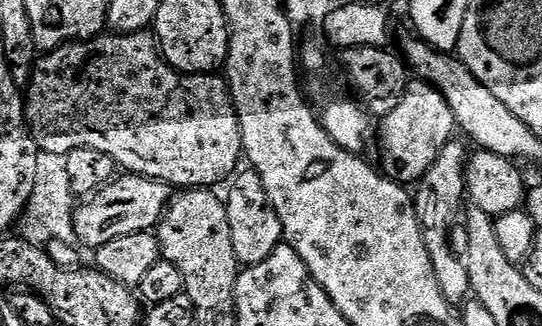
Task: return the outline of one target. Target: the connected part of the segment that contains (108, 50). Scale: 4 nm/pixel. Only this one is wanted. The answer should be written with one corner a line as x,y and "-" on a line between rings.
135,31
129,35
122,35
119,33
105,33
103,35
97,35
94,39
85,39
78,43
65,43
63,47
55,47
54,50
47,53
41,54
37,58
36,66
32,68
32,77
28,80
26,88
26,98
24,100
24,118
28,124
28,130
32,133
32,139
36,142
37,148
41,152
44,151
48,155
57,155
57,157
63,157
69,155
74,149
94,149
98,153
106,153
110,158
115,161
117,168
123,169
125,172
140,175
143,179
156,179
160,183
166,183
173,189
212,189
217,185
215,183
223,184
225,180
229,178
237,170
238,164
242,159
242,148
240,146
240,126
236,120
236,109
232,106
232,93
228,89
227,82
219,74
209,73
207,75
185,75
181,72
175,71
173,67
169,67
163,55
160,54
159,46
156,42
155,34
149,33
148,31

